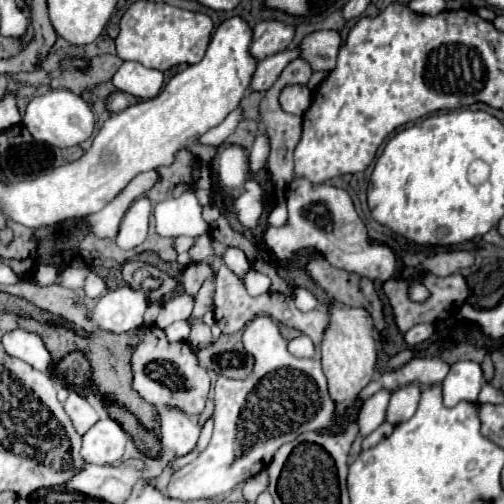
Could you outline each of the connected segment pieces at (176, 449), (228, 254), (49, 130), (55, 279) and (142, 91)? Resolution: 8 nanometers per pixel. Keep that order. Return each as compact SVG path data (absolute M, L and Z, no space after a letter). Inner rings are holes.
M166 408L160 410L158 434L164 448L172 450L176 456L186 456L198 442L200 424L196 418L176 412L176 408Z
M228 248L226 252L222 252L222 262L240 278L244 280L244 274L246 274L246 268L250 266L244 252L238 250L238 248Z
M50 90L42 96L36 96L28 102L24 114L24 126L36 136L36 140L44 140L46 144L58 148L70 148L82 144L94 130L94 114L90 106L70 90Z
M38 264L36 268L36 276L32 276L34 284L40 286L50 286L50 284L58 284L62 280L60 272L54 266L46 266L46 264Z
M124 62L114 74L112 84L116 90L132 94L139 100L150 100L160 92L164 76L158 70L144 68L138 62Z

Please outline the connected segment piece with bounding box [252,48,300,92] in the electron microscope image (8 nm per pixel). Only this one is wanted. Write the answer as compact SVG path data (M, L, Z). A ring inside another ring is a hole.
M288 48L288 50L282 50L278 54L264 58L256 68L256 76L252 78L252 90L266 92L278 80L280 72L286 68L286 64L298 56L300 56L300 48Z

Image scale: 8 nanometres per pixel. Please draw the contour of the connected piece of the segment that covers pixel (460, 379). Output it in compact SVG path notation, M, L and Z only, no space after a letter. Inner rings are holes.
M466 360L466 362L452 364L448 376L442 382L444 404L448 408L452 408L462 400L476 402L482 384L484 384L482 370L480 370L480 366L476 362Z

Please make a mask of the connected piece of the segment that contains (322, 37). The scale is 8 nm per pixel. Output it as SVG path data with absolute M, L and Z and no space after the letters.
M320 30L306 36L300 44L304 48L302 58L310 62L312 70L332 70L336 66L336 56L340 50L342 38L334 30Z

